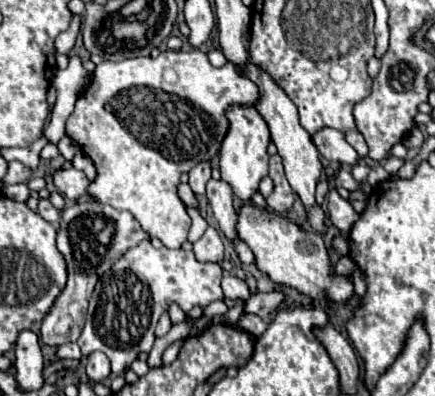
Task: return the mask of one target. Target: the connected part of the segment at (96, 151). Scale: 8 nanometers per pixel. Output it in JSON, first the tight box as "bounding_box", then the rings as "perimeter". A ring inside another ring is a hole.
{"bounding_box":[66,49,258,249],"perimeter":[[[200,49],[164,51],[156,59],[136,57],[120,63],[104,61],[96,65],[88,89],[66,119],[66,135],[94,161],[98,175],[88,187],[88,195],[114,209],[130,211],[150,237],[158,237],[166,247],[178,249],[186,241],[190,229],[190,217],[176,193],[180,175],[198,163],[210,161],[220,151],[222,139],[230,127],[226,107],[256,107],[258,99],[258,87],[248,77],[240,77],[230,61],[224,67],[212,67],[208,55]]]}

